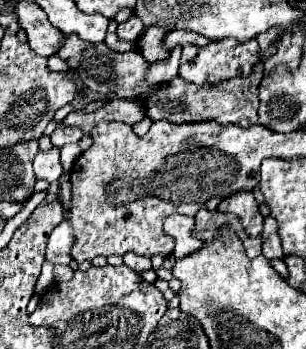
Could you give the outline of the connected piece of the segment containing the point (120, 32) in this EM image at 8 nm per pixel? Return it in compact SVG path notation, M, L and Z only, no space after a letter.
M131 17L129 21L119 23L119 27L117 27L117 37L119 37L121 41L135 41L141 31L143 31L143 23L139 21L139 17Z

